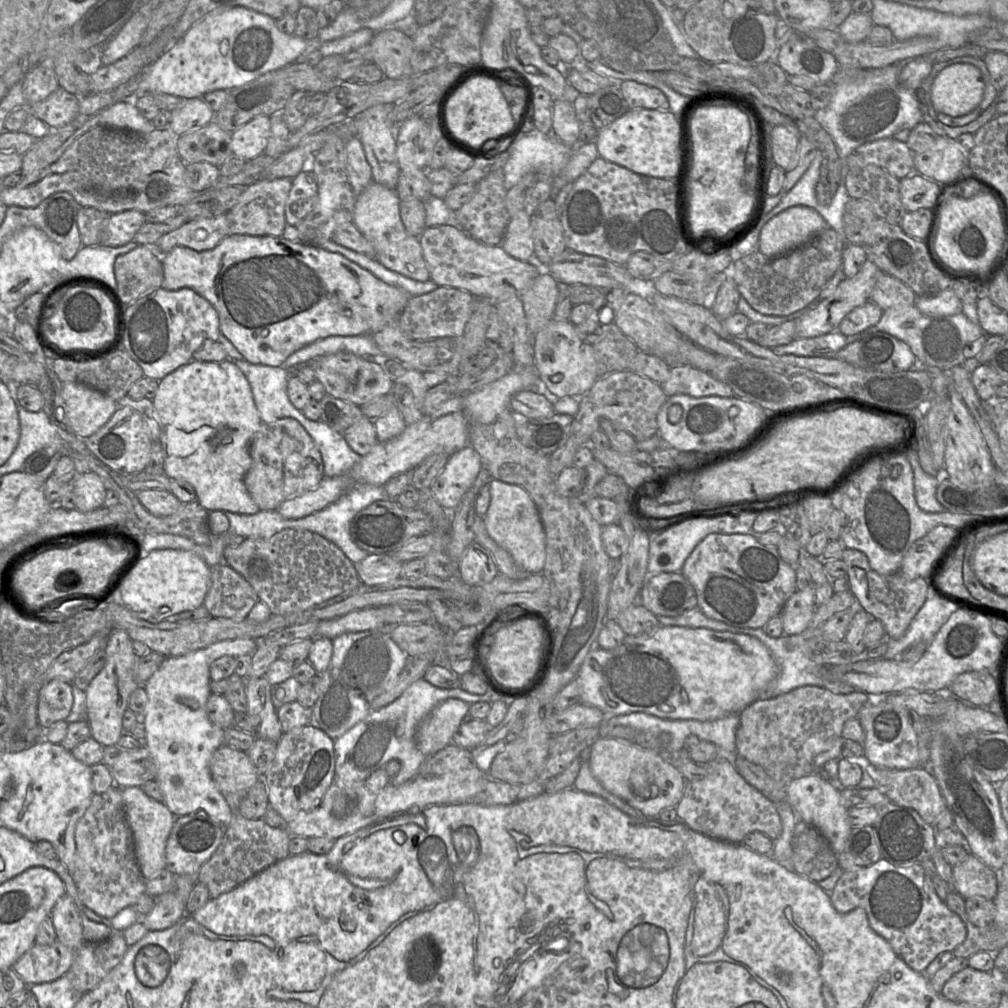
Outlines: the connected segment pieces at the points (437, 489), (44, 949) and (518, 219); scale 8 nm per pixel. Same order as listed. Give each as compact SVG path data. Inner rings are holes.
M469 443L452 454L430 489L435 500L448 511L454 510L475 482L482 459Z
M56 941L50 945L34 944L11 967L26 985L55 981L65 975L73 962L74 950Z
M525 210L510 217L501 246L513 258L521 261L535 260L531 221Z

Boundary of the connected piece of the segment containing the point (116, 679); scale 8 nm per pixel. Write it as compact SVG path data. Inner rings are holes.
M114 628L103 646L105 665L86 688L86 720L91 738L102 746L116 745L123 735L122 716L128 709L131 694L140 687L134 679L134 666L138 657L134 653L132 639L120 628Z

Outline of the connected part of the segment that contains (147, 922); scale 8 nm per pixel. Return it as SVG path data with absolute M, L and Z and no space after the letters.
M174 875L169 891L155 897L152 910L140 916L141 922L150 930L167 929L177 923L186 913L186 903L196 883L196 876Z

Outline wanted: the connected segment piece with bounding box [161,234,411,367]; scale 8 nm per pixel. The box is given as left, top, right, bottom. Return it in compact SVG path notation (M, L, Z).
M229 235L211 250L195 251L187 247L175 247L161 255L161 262L164 270L162 287L167 290L191 288L208 300L218 313L221 333L233 343L245 360L252 364L282 366L284 361L295 351L328 336L373 335L382 330L392 320L398 318L411 298L401 288L384 283L368 270L340 254L332 253L319 246L300 241L289 241L282 237Z

